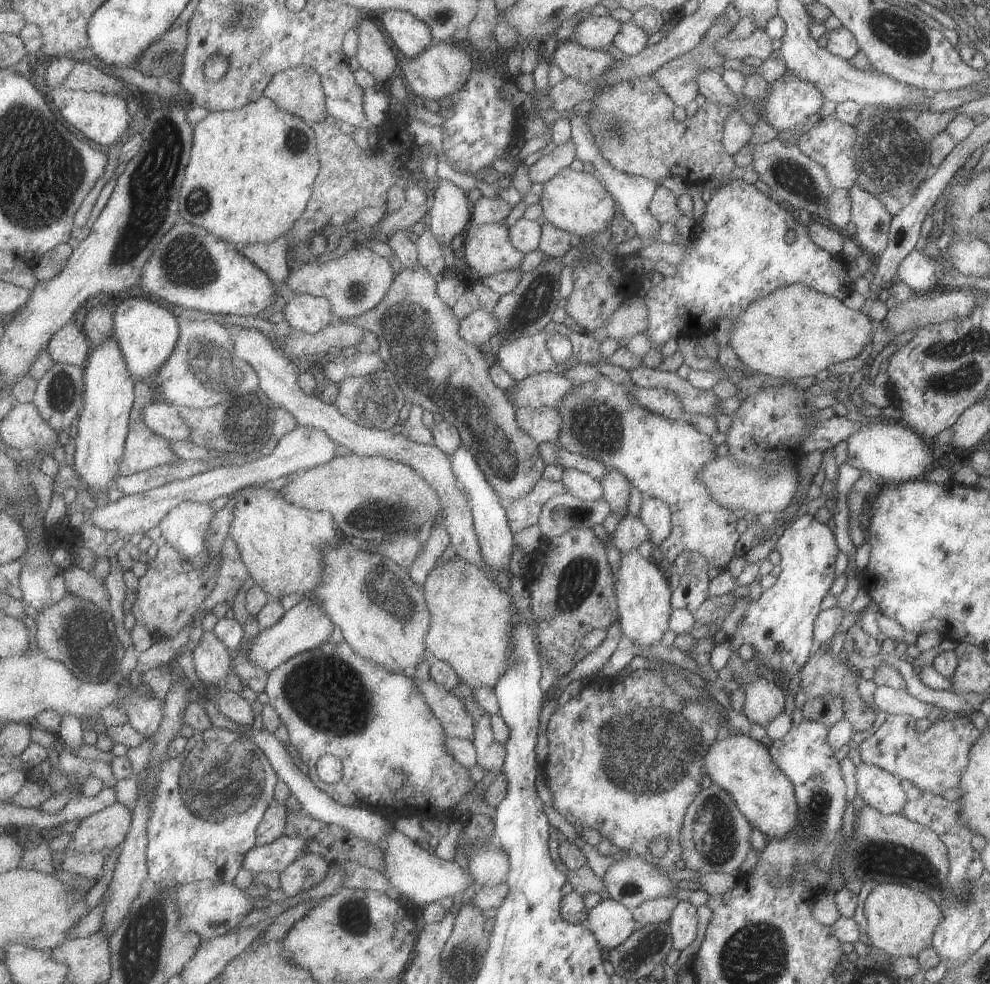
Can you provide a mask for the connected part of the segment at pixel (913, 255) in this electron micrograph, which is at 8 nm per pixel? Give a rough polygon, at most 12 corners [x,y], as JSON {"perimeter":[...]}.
{"perimeter":[[924,250],[902,260],[897,281],[918,296],[938,285],[939,267]]}

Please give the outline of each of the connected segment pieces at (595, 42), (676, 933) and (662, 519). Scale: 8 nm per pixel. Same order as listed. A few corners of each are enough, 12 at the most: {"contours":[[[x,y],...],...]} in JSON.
{"contours":[[[587,14],[572,36],[584,47],[613,44],[623,24]],[[680,901],[670,921],[673,948],[697,937],[697,908]],[[644,495],[640,518],[659,546],[671,532],[666,502]]]}

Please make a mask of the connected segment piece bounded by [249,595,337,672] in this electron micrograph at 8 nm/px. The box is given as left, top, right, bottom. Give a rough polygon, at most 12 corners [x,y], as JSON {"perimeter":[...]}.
{"perimeter":[[316,595],[258,634],[249,657],[272,672],[331,642]]}

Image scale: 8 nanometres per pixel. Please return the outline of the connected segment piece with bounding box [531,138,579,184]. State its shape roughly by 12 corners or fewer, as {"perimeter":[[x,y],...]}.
{"perimeter":[[573,138],[531,167],[534,183],[550,183],[579,158]]}

